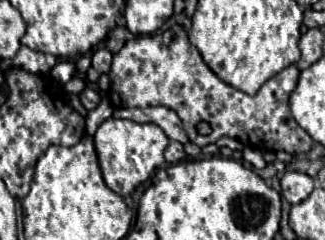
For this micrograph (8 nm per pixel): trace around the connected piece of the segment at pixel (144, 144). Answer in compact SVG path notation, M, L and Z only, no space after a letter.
M113 117L99 125L93 139L95 139L95 149L97 149L99 165L103 171L103 179L107 183L107 187L121 197L131 195L137 185L147 181L151 177L151 173L161 163L165 163L163 151L169 145L169 137L157 125L153 125L153 123L141 125L141 123L135 123L129 119L113 119Z

